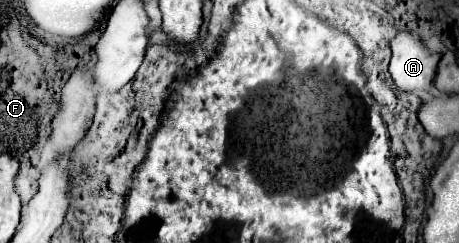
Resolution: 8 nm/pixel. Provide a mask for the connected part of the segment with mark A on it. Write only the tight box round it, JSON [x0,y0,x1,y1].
[389,31,441,93]

